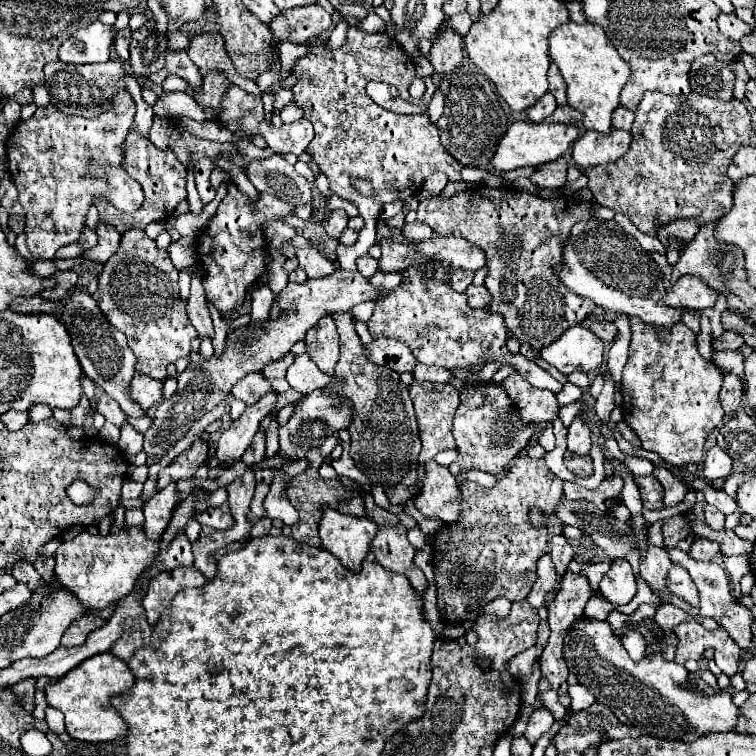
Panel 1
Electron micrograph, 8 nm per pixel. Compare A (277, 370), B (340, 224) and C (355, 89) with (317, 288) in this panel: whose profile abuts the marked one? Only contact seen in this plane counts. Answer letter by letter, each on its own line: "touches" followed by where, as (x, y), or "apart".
A: touches (277, 360)
B: apart
C: touches (348, 271)

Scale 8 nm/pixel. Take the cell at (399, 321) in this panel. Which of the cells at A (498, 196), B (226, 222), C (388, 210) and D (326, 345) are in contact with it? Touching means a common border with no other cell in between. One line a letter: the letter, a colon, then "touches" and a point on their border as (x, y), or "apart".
A: touches (500, 314)
B: apart
C: apart
D: apart

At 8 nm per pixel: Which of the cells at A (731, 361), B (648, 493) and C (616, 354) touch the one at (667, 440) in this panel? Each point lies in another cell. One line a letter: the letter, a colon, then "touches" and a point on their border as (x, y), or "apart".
A: touches (717, 366)
B: apart
C: touches (628, 349)

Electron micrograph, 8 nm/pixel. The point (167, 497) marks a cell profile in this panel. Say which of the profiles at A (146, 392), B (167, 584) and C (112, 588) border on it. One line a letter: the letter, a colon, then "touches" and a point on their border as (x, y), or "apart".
A: apart
B: apart
C: touches (147, 537)

